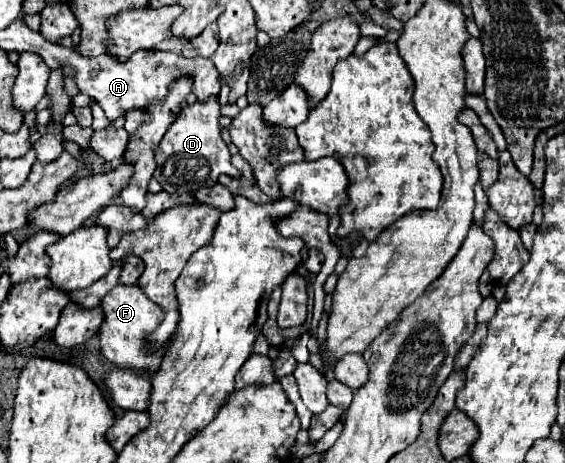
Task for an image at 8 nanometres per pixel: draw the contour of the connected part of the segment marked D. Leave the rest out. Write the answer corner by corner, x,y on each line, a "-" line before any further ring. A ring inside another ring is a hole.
207,100
207,102
195,102
193,106
183,106
177,112
175,122
169,126
163,140
155,146
155,180
163,186
169,194
185,194
195,192
199,188
211,188
217,184
217,178
221,174
227,174
231,178
241,178
241,172
231,166
231,154
227,144
221,140
221,128
219,128
219,102

